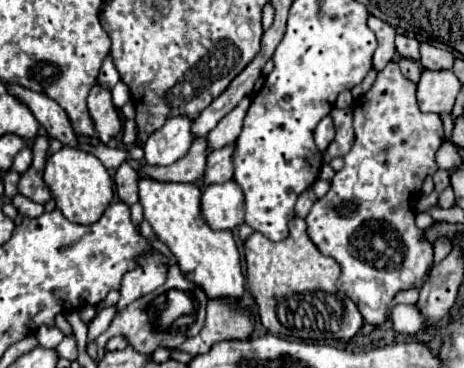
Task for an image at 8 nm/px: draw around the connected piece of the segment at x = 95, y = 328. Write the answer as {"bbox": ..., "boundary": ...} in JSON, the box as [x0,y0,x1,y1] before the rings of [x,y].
{"bbox":[88,307,116,339],"boundary":[[[114,307],[102,309],[102,311],[96,315],[96,319],[88,325],[88,339],[98,339],[98,335],[102,335],[102,333],[110,327],[114,315],[116,315],[116,309],[114,309]]]}

